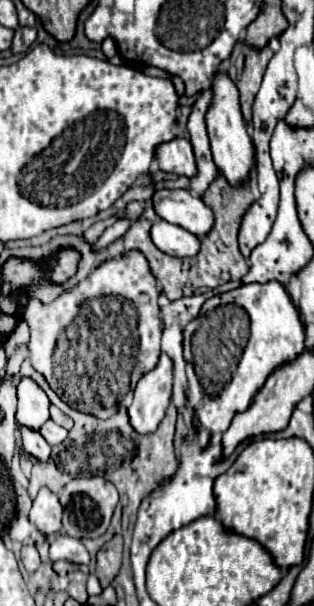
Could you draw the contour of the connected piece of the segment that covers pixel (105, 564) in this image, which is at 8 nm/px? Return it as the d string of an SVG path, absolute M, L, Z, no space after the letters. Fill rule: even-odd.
M115 535L111 541L107 541L101 551L97 553L97 571L95 575L101 581L101 587L109 587L115 575L121 569L121 551L123 551L123 537Z

